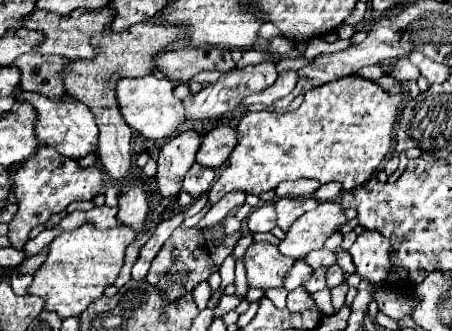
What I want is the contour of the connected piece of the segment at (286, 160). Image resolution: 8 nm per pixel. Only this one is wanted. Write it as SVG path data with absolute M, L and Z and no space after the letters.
M347 75L341 79L329 81L327 85L307 91L301 107L295 111L245 113L237 127L239 143L233 149L229 161L225 163L219 179L213 183L213 189L209 191L209 203L215 205L223 195L231 191L259 195L263 191L275 189L281 181L301 179L301 177L317 179L319 183L339 181L343 189L355 189L363 185L365 181L373 177L373 173L381 167L381 161L389 153L391 139L393 139L391 137L393 123L395 123L399 105L401 105L401 95L389 95L377 83L369 79L363 79L359 75Z

